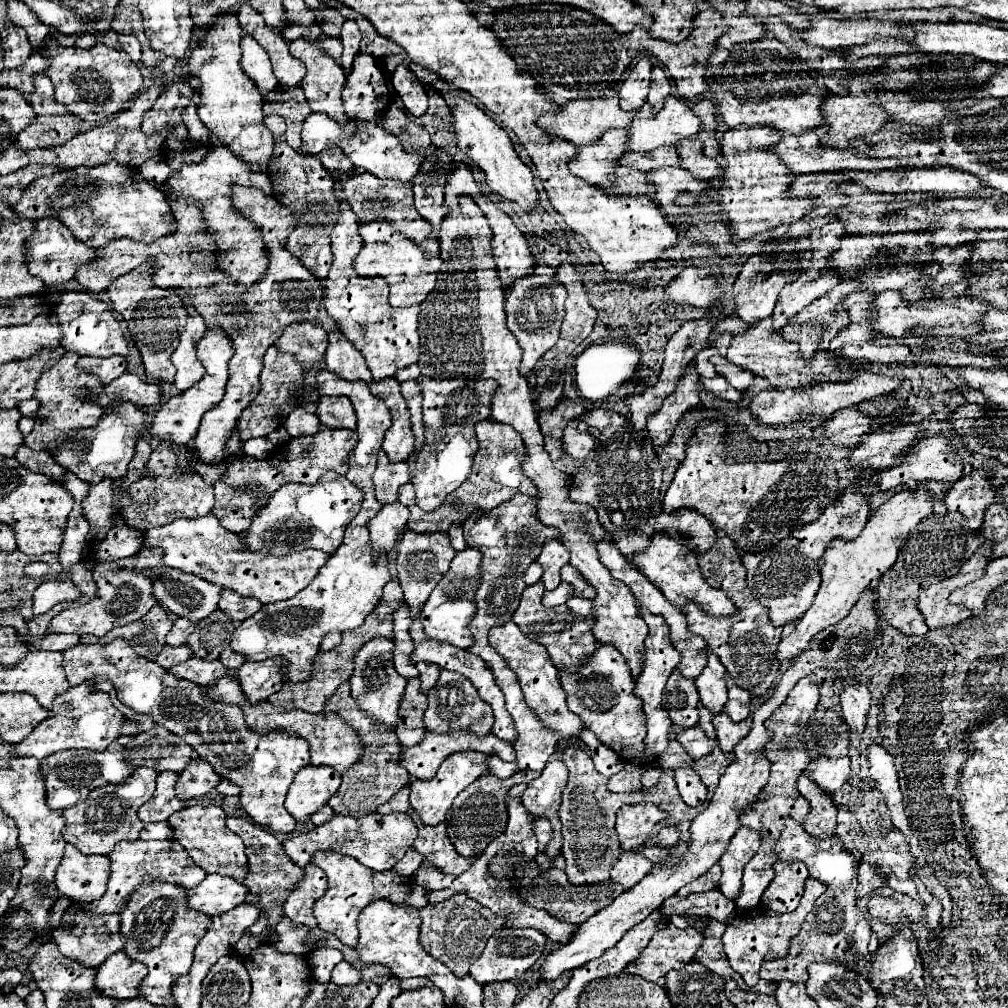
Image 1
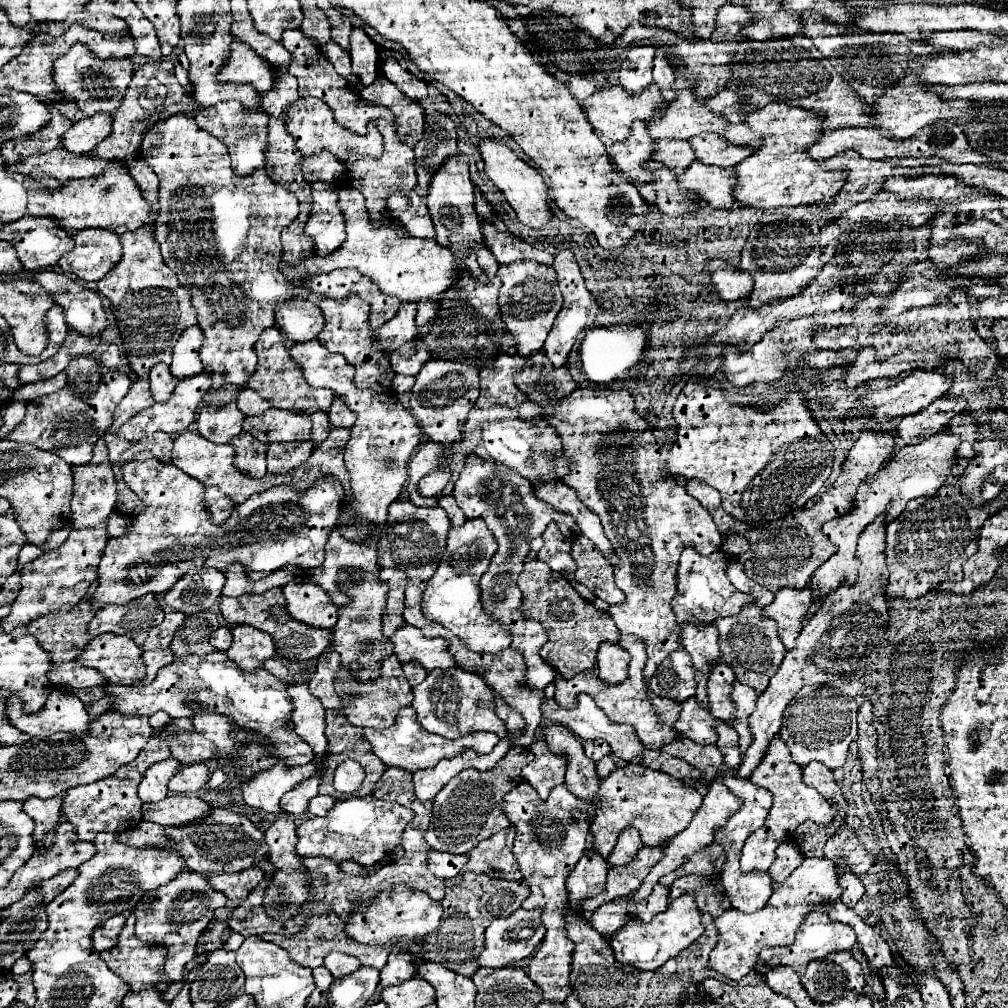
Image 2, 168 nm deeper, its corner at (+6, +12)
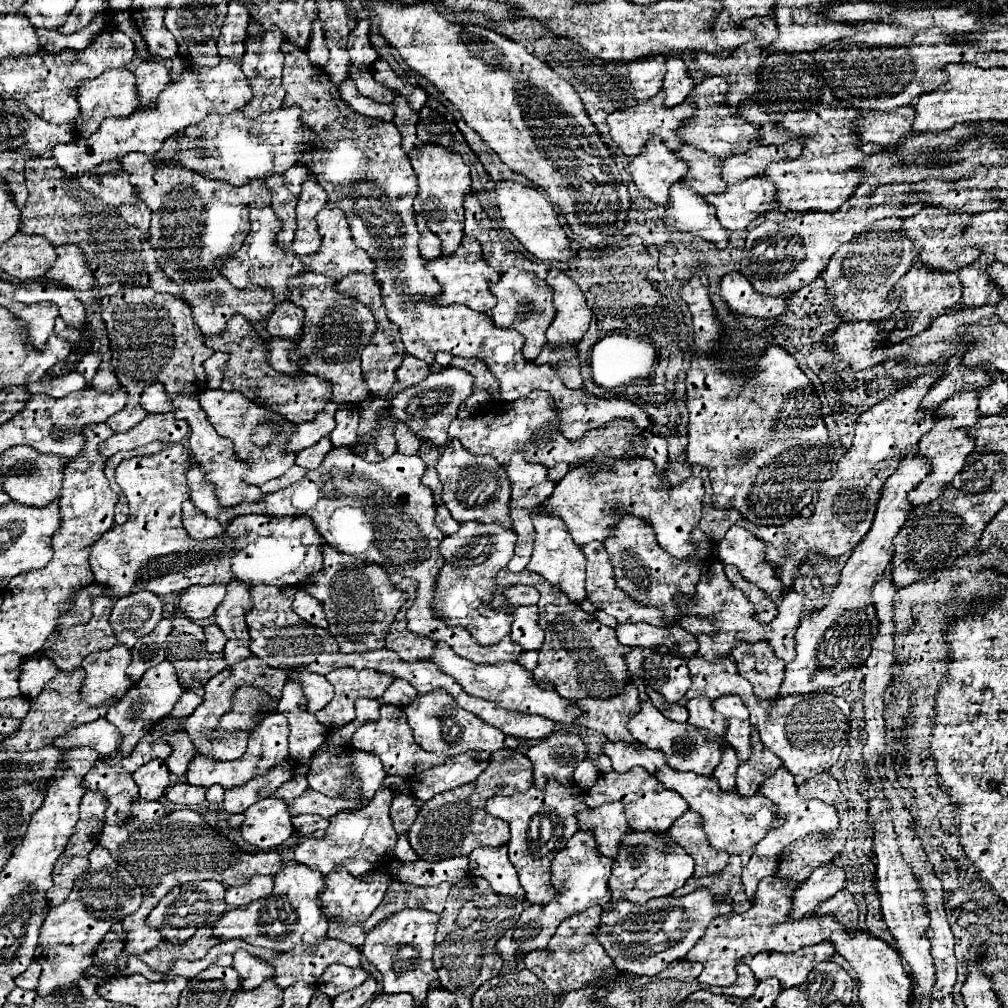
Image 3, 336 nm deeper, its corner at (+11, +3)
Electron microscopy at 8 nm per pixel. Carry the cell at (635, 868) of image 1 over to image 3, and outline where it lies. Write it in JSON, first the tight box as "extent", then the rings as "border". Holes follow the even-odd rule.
{"extent":[577,801,629,857],"border":[[[611,801],[595,809],[585,809],[577,813],[579,829],[591,831],[599,853],[605,857],[615,857],[621,849],[621,841],[629,831],[629,825],[625,821],[625,807],[621,801]]]}

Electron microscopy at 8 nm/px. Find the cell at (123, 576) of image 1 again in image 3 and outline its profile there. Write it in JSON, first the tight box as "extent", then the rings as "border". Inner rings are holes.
{"extent":[89,443,323,601],"border":[[[183,443],[167,445],[155,455],[143,455],[123,461],[115,469],[115,481],[129,503],[127,523],[109,529],[93,543],[89,553],[89,565],[97,583],[105,583],[109,589],[109,599],[117,601],[123,595],[147,589],[155,595],[167,595],[173,591],[183,591],[191,585],[227,585],[231,579],[249,585],[301,585],[307,577],[315,575],[323,567],[321,557],[321,535],[317,533],[309,517],[271,517],[271,515],[241,515],[227,525],[221,537],[193,541],[181,523],[181,503],[189,499],[189,485],[185,485],[185,465],[191,465],[191,453]]]}

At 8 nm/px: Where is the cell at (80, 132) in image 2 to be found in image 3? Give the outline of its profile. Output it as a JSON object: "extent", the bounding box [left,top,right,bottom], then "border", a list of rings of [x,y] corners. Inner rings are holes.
{"extent":[53,59,251,175],"border":[[[223,59],[217,67],[211,69],[209,67],[197,69],[197,65],[187,65],[177,81],[169,81],[165,85],[165,89],[159,93],[153,105],[149,105],[143,111],[135,111],[133,115],[123,119],[115,119],[115,117],[105,119],[101,123],[101,129],[91,137],[79,137],[73,139],[71,143],[57,145],[53,149],[53,159],[59,163],[63,171],[79,175],[101,165],[103,161],[121,159],[131,151],[153,155],[161,149],[163,141],[173,133],[185,129],[187,125],[195,125],[203,121],[209,113],[229,115],[231,111],[243,109],[249,97],[251,97],[249,83],[239,63]]]}

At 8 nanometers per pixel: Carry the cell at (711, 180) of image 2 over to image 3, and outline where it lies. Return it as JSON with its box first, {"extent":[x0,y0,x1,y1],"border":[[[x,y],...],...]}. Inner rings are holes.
{"extent":[705,179,775,231],"border":[[[747,179],[735,185],[727,185],[721,195],[705,197],[715,209],[723,229],[739,231],[747,229],[753,219],[775,209],[775,189],[767,179]]]}

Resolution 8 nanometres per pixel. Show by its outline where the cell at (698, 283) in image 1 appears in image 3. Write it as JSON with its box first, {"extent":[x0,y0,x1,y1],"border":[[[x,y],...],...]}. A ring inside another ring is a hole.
{"extent":[721,273,793,317],"border":[[[727,273],[721,279],[721,297],[731,311],[749,317],[779,317],[787,313],[787,305],[793,293],[783,293],[777,297],[765,297],[753,289],[741,273]]]}

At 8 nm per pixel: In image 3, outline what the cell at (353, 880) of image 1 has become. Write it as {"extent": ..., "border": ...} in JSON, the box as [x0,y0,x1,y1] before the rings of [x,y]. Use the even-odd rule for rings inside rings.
{"extent":[363,909,441,1005],"border":[[[403,909],[367,933],[363,955],[383,975],[385,993],[409,993],[417,1005],[423,1005],[429,989],[441,989],[437,969],[433,965],[437,919],[437,913],[425,909]]]}

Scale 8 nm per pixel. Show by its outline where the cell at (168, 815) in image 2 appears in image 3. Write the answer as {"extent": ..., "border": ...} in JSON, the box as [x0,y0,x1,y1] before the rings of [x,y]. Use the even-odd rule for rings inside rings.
{"extent":[133,799,169,821],"border":[[[137,799],[133,803],[133,817],[141,819],[141,821],[157,821],[157,819],[165,817],[167,813],[169,811],[159,801],[141,801],[141,799]]]}

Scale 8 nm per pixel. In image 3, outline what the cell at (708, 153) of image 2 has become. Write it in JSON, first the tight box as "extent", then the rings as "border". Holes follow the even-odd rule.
{"extent":[721,139,801,185],"border":[[[797,139],[781,143],[781,145],[767,145],[767,147],[759,145],[747,153],[739,153],[739,155],[731,155],[723,159],[721,179],[727,185],[733,185],[749,177],[761,177],[761,173],[765,173],[765,167],[769,163],[793,159],[799,155],[801,155],[801,143]]]}

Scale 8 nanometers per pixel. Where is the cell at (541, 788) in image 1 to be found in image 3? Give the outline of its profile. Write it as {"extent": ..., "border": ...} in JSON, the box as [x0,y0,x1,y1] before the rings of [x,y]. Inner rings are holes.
{"extent":[527,729,587,789],"border":[[[559,729],[551,737],[545,737],[539,745],[531,747],[527,757],[533,763],[535,785],[543,789],[549,779],[569,785],[573,783],[575,767],[587,757],[587,747],[577,733]]]}

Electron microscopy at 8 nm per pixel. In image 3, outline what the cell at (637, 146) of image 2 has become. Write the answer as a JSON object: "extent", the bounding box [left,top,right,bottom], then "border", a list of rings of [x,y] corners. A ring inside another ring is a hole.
{"extent":[631,137,687,205],"border":[[[657,137],[645,153],[631,159],[631,175],[637,189],[657,205],[669,203],[669,187],[687,175],[687,163],[665,147]]]}

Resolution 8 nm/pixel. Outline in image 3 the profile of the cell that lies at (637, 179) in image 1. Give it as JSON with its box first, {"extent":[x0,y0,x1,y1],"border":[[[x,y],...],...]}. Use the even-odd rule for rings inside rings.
{"extent":[665,183,729,249],"border":[[[675,183],[669,189],[669,205],[665,207],[665,215],[665,225],[675,231],[701,235],[721,249],[729,243],[729,231],[719,225],[713,205],[683,183]]]}

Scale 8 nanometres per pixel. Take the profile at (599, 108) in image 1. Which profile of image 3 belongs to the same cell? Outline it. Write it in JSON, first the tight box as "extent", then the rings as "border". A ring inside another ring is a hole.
{"extent":[607,91,697,157],"border":[[[659,91],[655,97],[651,97],[651,99],[643,101],[643,103],[637,103],[637,105],[633,105],[633,107],[629,107],[629,109],[615,111],[615,113],[611,113],[611,115],[607,117],[607,123],[609,123],[609,127],[611,127],[609,135],[611,135],[611,139],[617,143],[617,147],[619,147],[625,155],[629,155],[629,157],[641,155],[643,147],[645,147],[647,141],[653,139],[653,137],[659,137],[663,143],[669,143],[669,145],[671,145],[671,151],[679,151],[679,149],[685,145],[685,141],[681,141],[681,137],[677,135],[677,129],[683,127],[683,121],[685,121],[685,119],[689,119],[689,117],[695,115],[697,105],[695,105],[695,101],[691,101],[691,99],[685,99],[685,101],[683,101],[681,105],[677,105],[677,107],[665,107],[663,101],[665,101],[665,93]]]}

